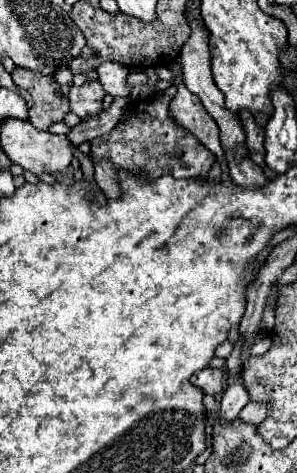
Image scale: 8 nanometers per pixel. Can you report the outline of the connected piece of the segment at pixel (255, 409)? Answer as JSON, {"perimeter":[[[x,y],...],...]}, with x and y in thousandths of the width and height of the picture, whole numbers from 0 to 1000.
{"perimeter":[[[842,850],[828,854],[815,867],[808,867],[808,888],[815,892],[835,892],[835,896],[875,896],[875,888],[889,888],[896,879],[896,863],[889,854],[862,854],[862,850]]]}

